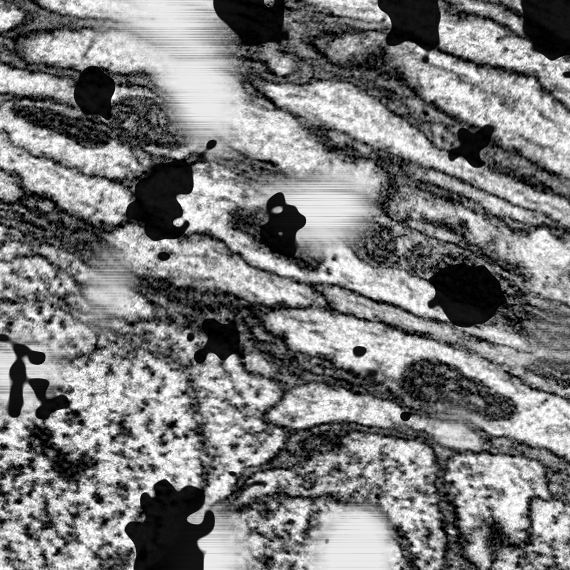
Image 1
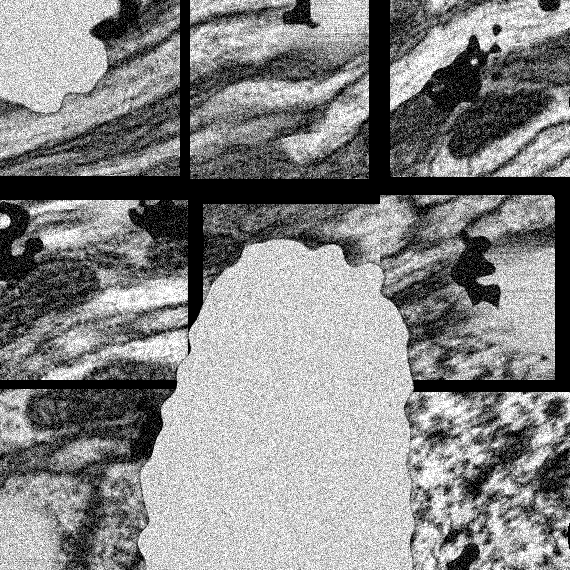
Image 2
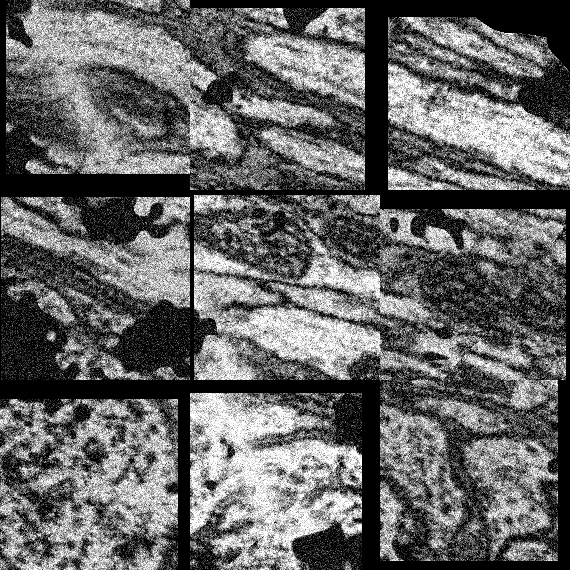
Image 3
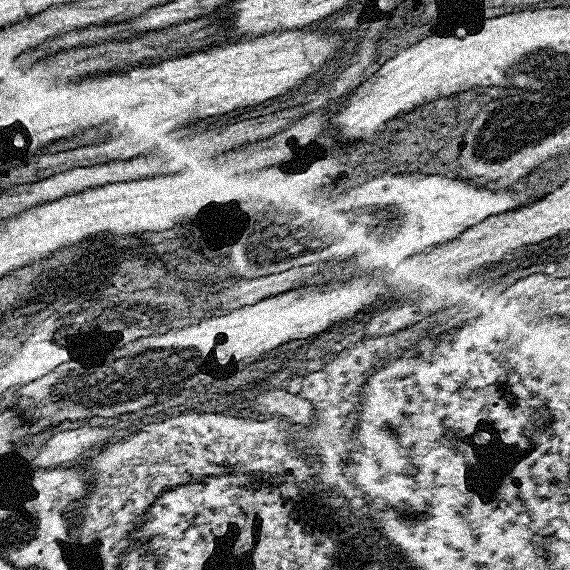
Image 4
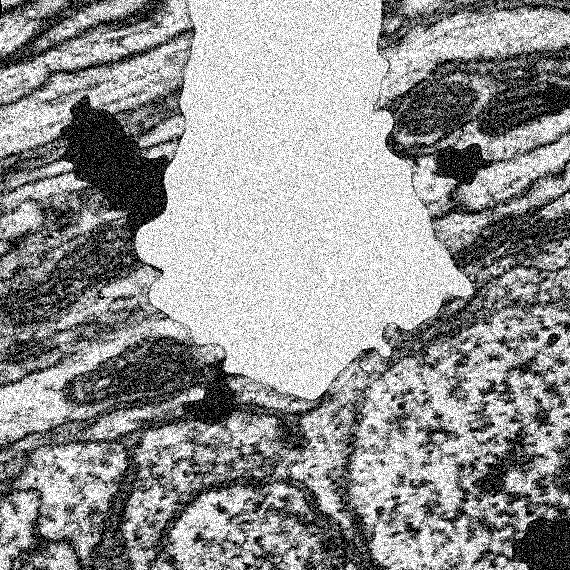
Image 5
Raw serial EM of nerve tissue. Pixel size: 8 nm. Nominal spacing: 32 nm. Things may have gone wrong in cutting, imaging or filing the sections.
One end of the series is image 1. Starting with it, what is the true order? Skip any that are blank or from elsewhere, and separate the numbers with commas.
1, 5, 2, 3, 4

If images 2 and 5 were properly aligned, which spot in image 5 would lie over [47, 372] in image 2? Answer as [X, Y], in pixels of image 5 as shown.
[79, 349]

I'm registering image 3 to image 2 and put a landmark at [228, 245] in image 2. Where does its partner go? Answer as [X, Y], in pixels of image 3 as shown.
[338, 228]

